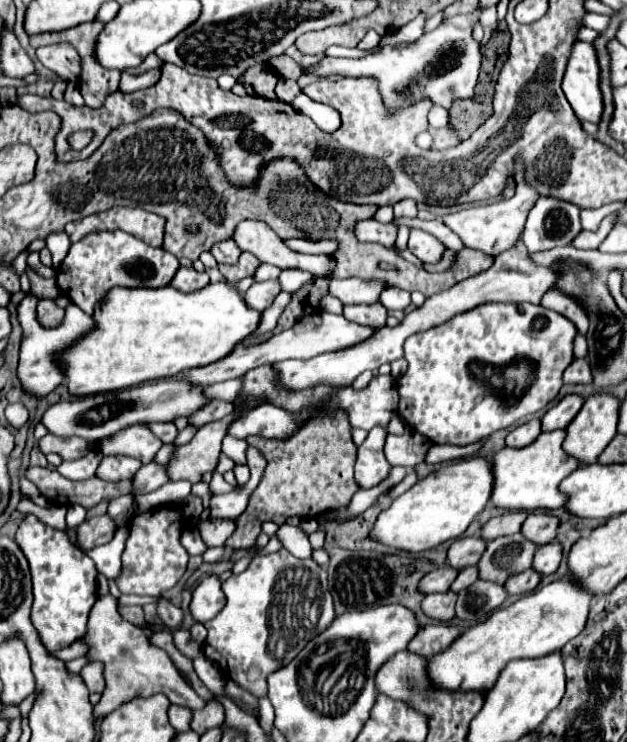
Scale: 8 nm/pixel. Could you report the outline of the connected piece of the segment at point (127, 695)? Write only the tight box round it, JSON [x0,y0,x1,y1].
[83,595,205,719]

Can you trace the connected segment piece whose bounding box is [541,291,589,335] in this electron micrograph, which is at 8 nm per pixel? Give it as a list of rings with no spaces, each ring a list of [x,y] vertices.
[[[547,291],[547,293],[543,295],[543,299],[541,299],[541,305],[543,305],[545,309],[553,309],[553,311],[561,313],[563,317],[567,317],[567,319],[577,327],[577,331],[579,331],[581,335],[587,333],[589,319],[587,319],[583,307],[581,307],[573,297],[565,295],[565,293],[561,293],[561,291]]]

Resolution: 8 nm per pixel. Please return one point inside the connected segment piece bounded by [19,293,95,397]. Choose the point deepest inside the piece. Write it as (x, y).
(38, 370)

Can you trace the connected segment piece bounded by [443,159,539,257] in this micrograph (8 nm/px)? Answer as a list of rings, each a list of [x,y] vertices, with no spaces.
[[[515,159],[515,177],[517,177],[517,193],[515,193],[515,197],[501,199],[501,201],[489,203],[489,205],[475,205],[475,207],[457,211],[457,213],[443,215],[443,223],[453,233],[459,235],[463,247],[483,251],[483,253],[487,253],[491,257],[497,257],[499,253],[503,253],[505,249],[515,245],[515,241],[523,233],[529,209],[539,199],[539,193],[535,193],[535,187],[525,177],[525,165],[523,165],[521,159]]]

